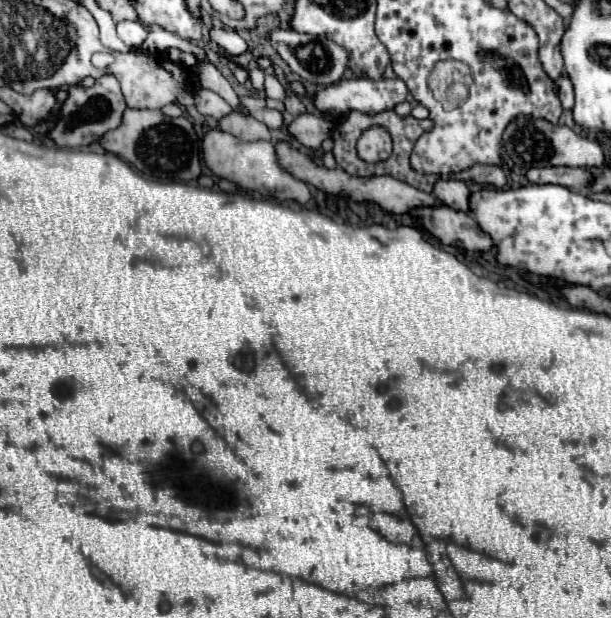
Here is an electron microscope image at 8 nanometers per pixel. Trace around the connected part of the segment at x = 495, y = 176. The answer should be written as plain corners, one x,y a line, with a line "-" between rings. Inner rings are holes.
475,165
471,169
465,169
457,175
453,175
457,179
475,179
479,183
489,183
489,185
495,185
495,187
503,187
505,185
505,173
501,171
501,167
497,165

